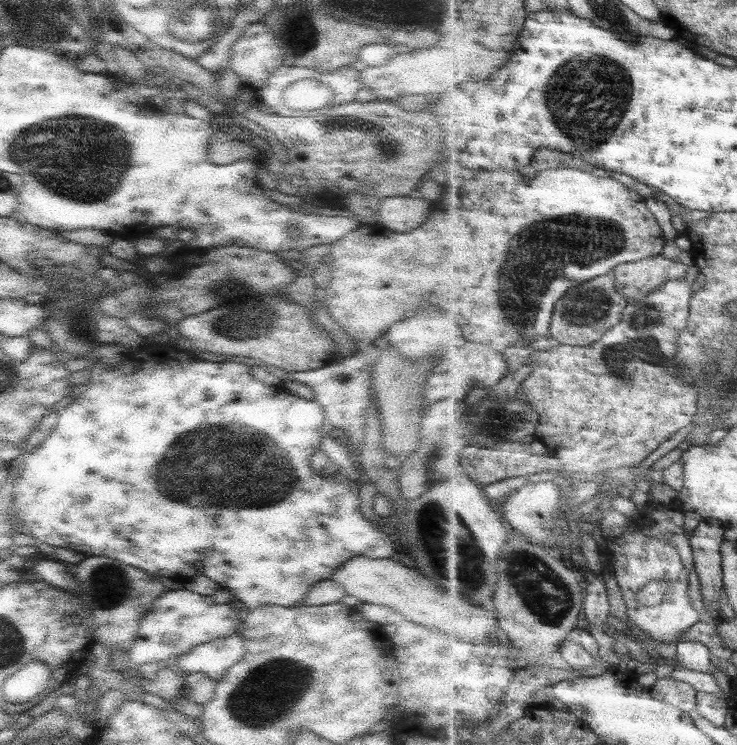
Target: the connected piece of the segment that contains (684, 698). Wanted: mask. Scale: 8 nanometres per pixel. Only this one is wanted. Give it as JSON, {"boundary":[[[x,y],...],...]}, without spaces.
{"boundary":[[[661,672],[660,677],[650,691],[654,698],[680,707],[687,713],[696,710],[696,702],[698,702],[696,687],[693,684],[670,677],[670,673]]]}

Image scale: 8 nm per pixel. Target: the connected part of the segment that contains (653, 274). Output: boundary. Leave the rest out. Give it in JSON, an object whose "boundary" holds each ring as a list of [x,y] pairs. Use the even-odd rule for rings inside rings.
{"boundary":[[[660,255],[618,265],[613,271],[619,292],[632,305],[644,301],[671,280],[684,278],[688,270],[688,264],[675,262]]]}

